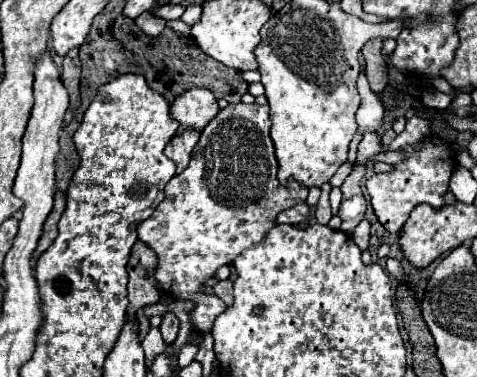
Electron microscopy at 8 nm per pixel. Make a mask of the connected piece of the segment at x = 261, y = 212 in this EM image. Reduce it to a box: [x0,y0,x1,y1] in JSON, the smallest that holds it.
[137,102,307,330]

